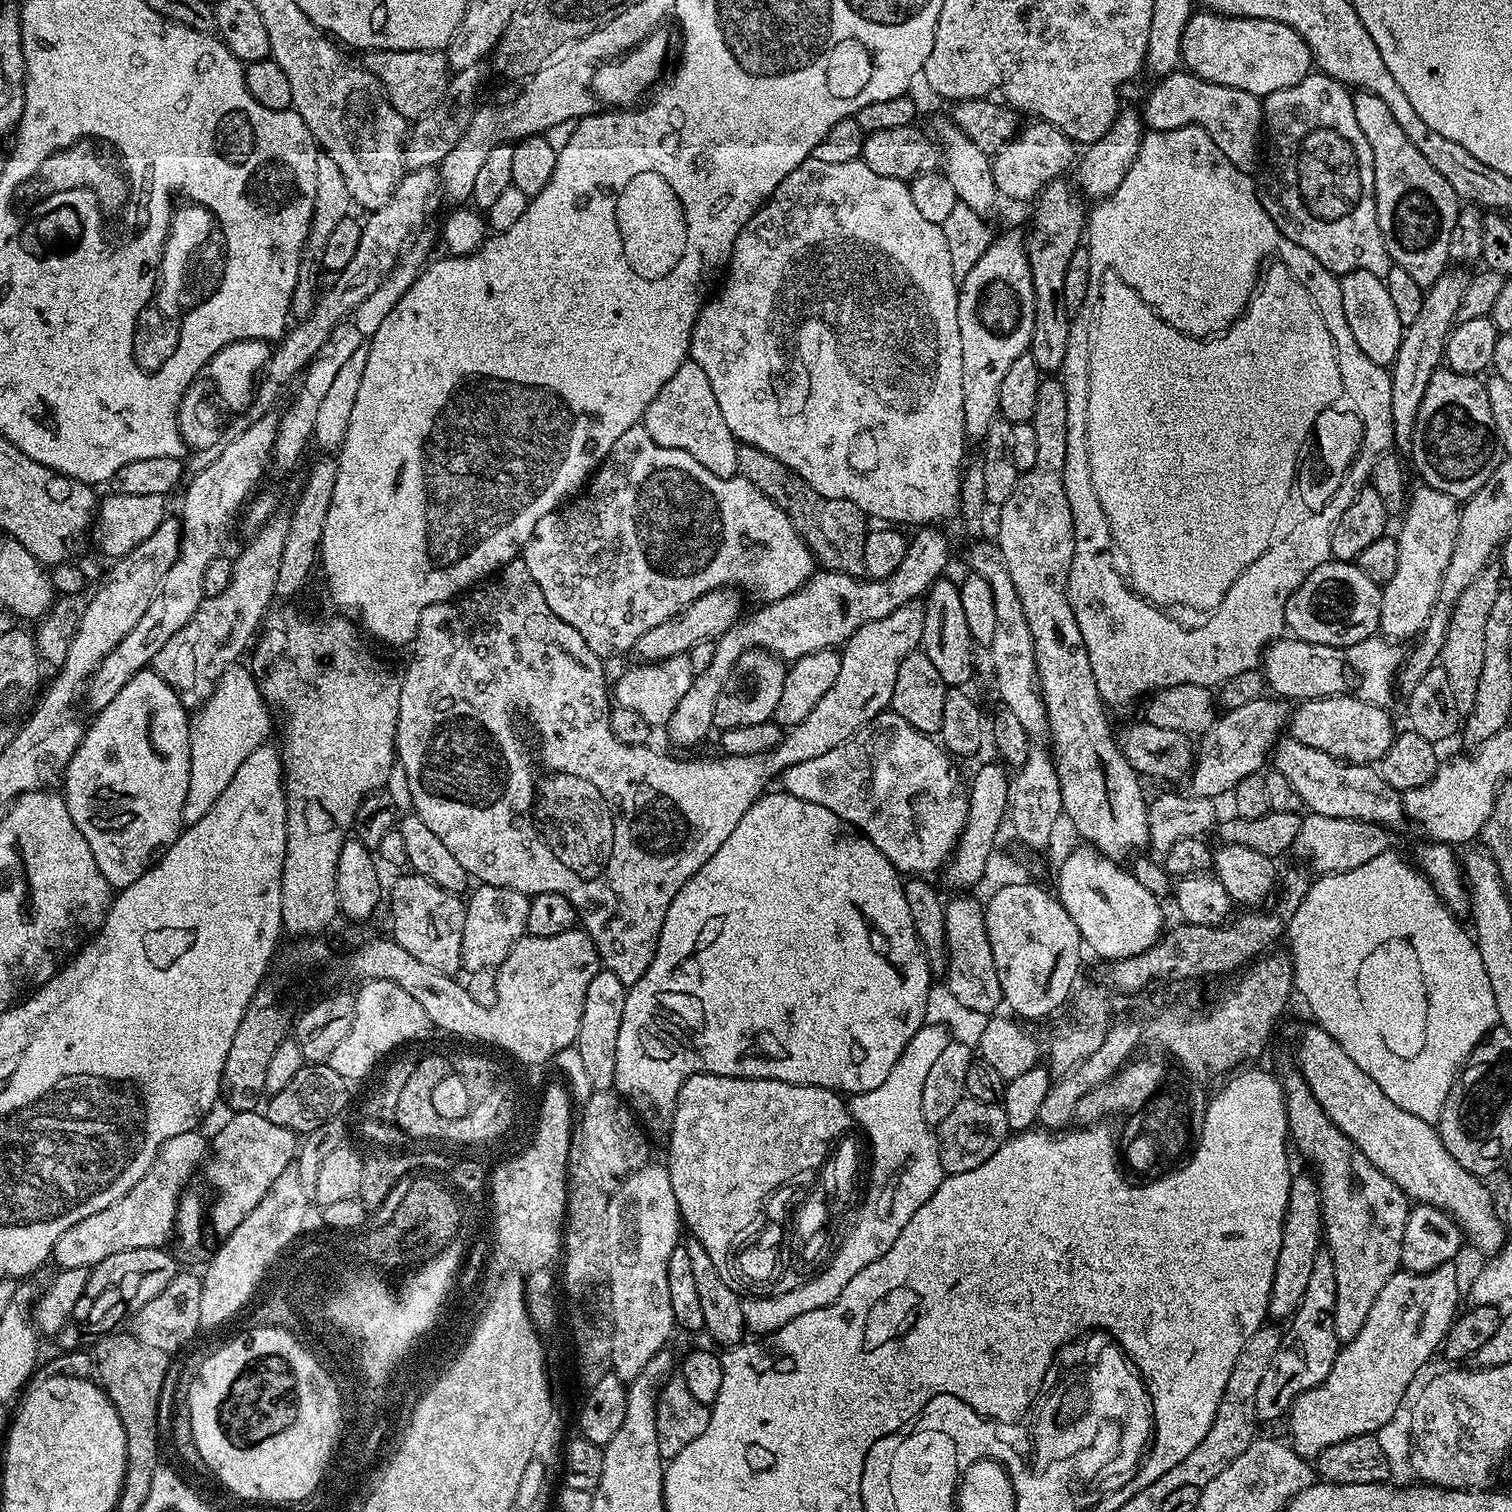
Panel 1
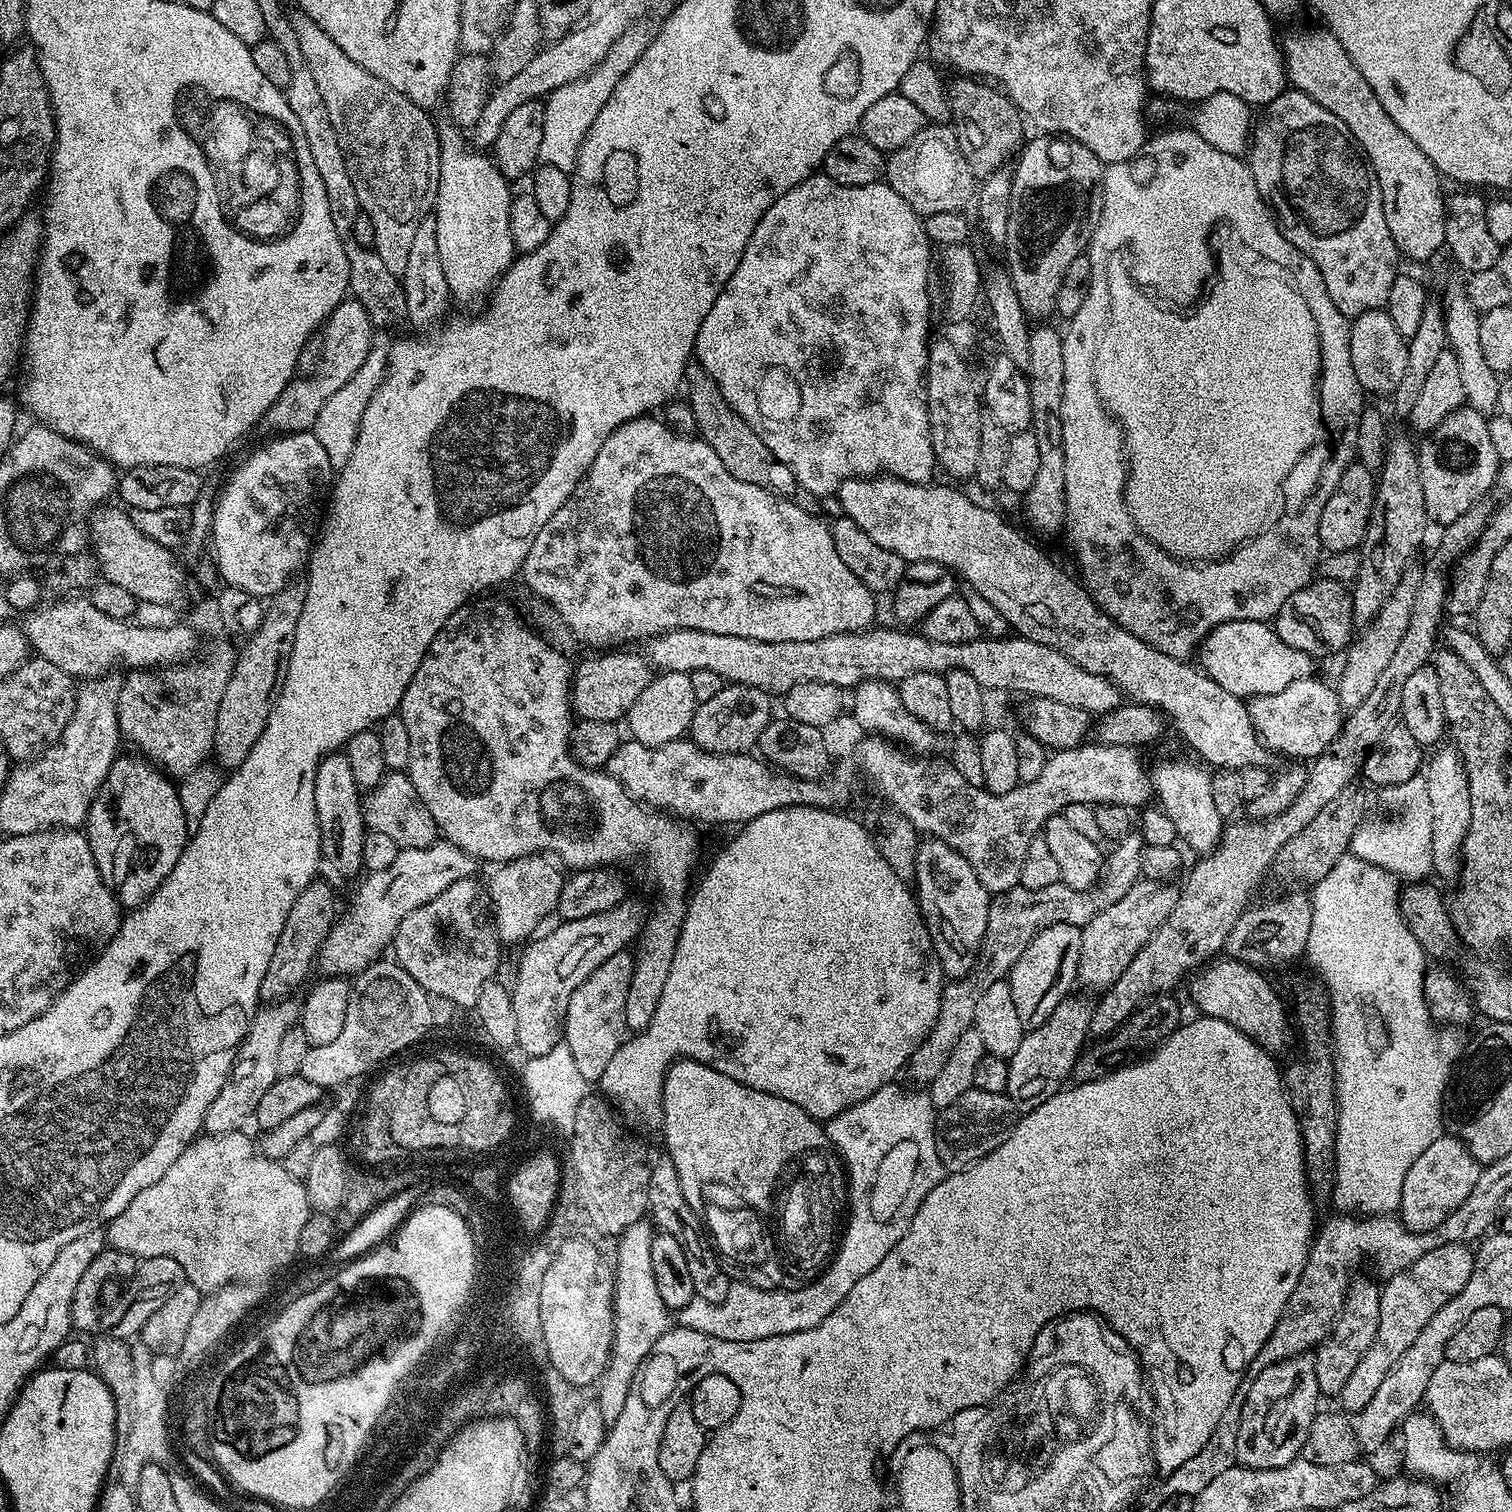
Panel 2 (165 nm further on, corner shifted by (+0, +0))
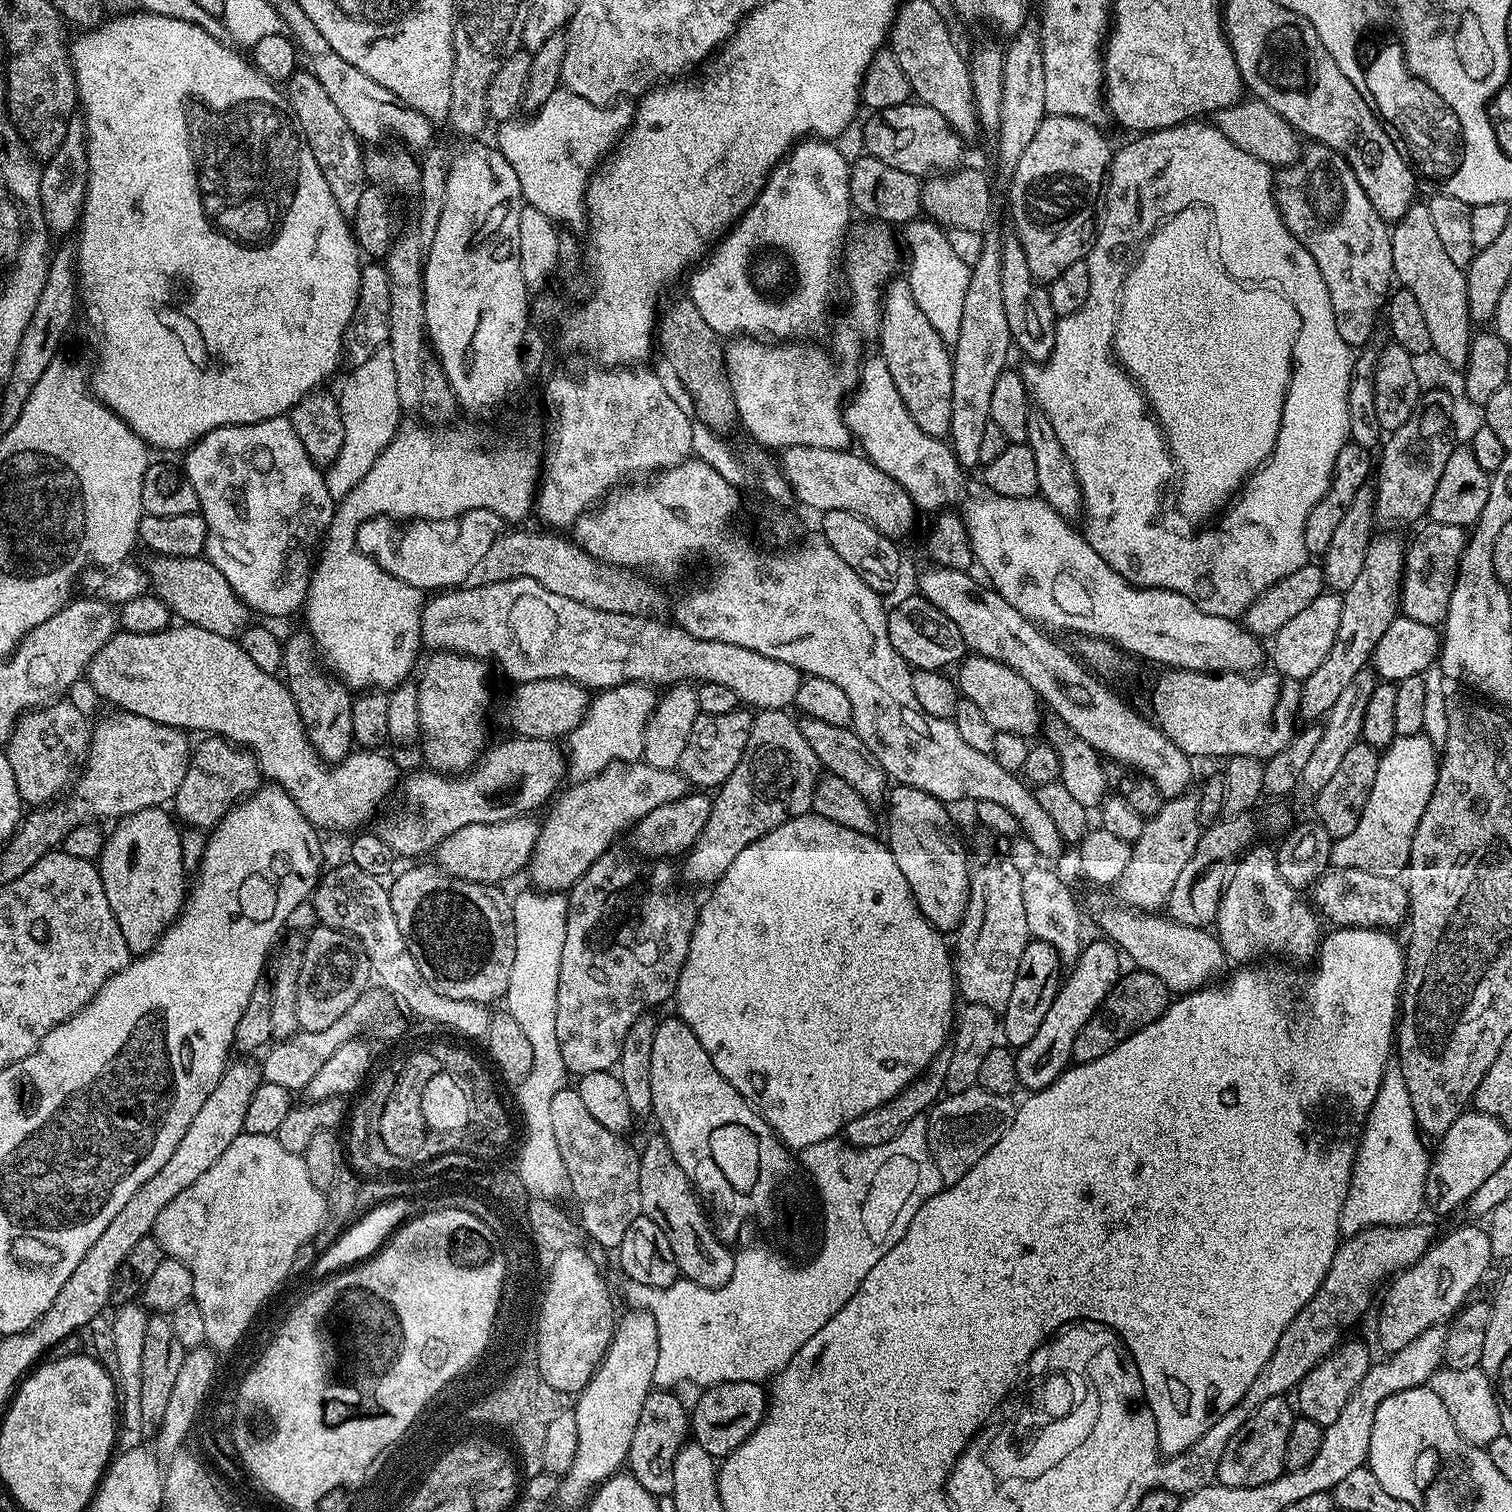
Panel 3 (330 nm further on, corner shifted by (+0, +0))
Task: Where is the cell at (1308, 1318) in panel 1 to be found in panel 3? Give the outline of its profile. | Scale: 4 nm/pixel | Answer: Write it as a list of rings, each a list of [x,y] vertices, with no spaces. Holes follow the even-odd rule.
[[[1275,1396],[1262,1402],[1262,1406],[1258,1406],[1258,1410],[1254,1410],[1254,1414],[1250,1414],[1248,1421],[1240,1427],[1238,1434],[1234,1434],[1230,1442],[1226,1442],[1226,1450],[1222,1450],[1222,1462],[1218,1462],[1216,1471],[1216,1480],[1222,1486],[1231,1488],[1262,1486],[1284,1475],[1286,1442],[1294,1419],[1293,1405],[1289,1401],[1288,1405],[1286,1401],[1284,1396]]]

